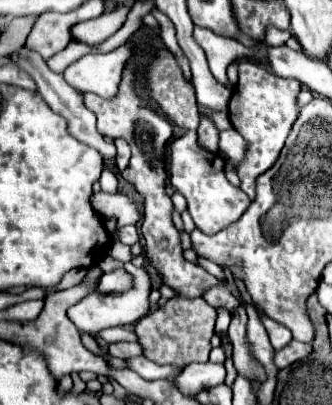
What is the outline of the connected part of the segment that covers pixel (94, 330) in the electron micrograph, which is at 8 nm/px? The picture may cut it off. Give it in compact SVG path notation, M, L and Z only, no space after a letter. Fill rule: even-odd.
M129 263L129 273L133 277L133 287L123 291L123 293L101 293L97 289L93 289L91 293L87 293L77 305L73 305L67 311L67 317L75 323L75 327L79 331L89 333L96 338L96 342L103 353L103 359L108 363L107 352L108 345L97 334L107 327L119 327L119 325L133 325L137 323L143 315L149 313L149 293L151 293L151 275L145 269L137 269L133 263Z

